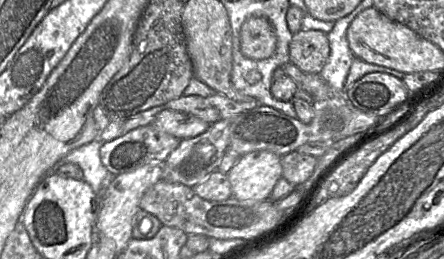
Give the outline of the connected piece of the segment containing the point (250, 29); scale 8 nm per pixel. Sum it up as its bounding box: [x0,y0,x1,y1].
[240,17,276,60]

